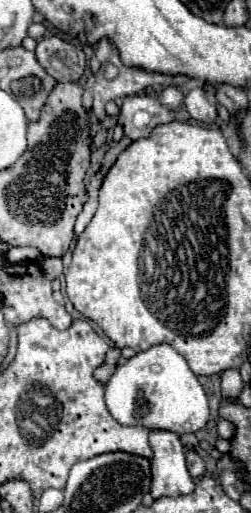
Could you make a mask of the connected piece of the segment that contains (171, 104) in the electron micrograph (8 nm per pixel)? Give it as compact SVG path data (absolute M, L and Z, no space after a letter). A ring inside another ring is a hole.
M167 86L159 94L153 94L153 96L149 96L149 94L127 96L121 104L117 124L123 126L125 136L131 140L147 138L147 136L151 136L155 126L169 124L177 118L177 110L181 110L183 100L185 100L185 94L175 86ZM137 110L143 110L149 114L149 124L145 124L145 126L133 124L133 116Z

